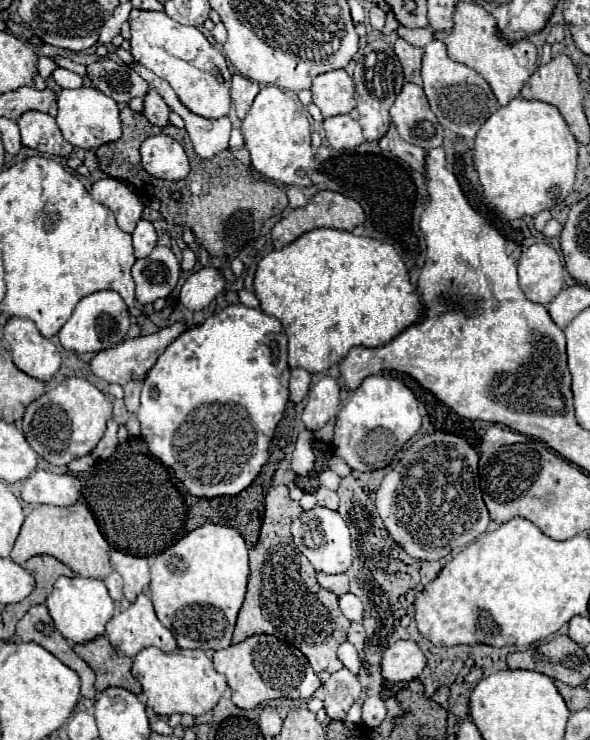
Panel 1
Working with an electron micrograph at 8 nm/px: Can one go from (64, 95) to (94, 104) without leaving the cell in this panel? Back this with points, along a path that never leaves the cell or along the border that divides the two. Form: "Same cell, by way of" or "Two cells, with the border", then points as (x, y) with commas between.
Same cell, by way of (79, 102)

